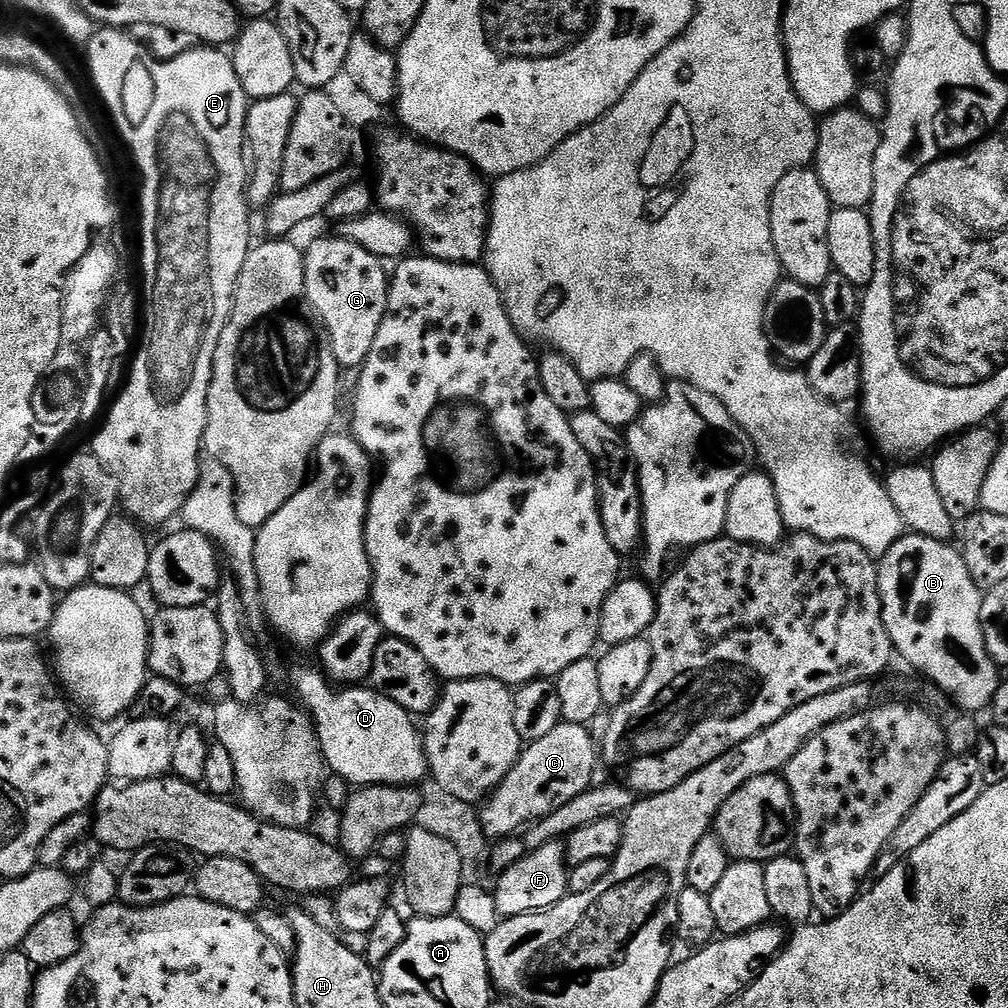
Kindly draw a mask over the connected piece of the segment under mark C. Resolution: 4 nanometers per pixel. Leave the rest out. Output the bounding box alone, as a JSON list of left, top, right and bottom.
[478,722,598,837]

